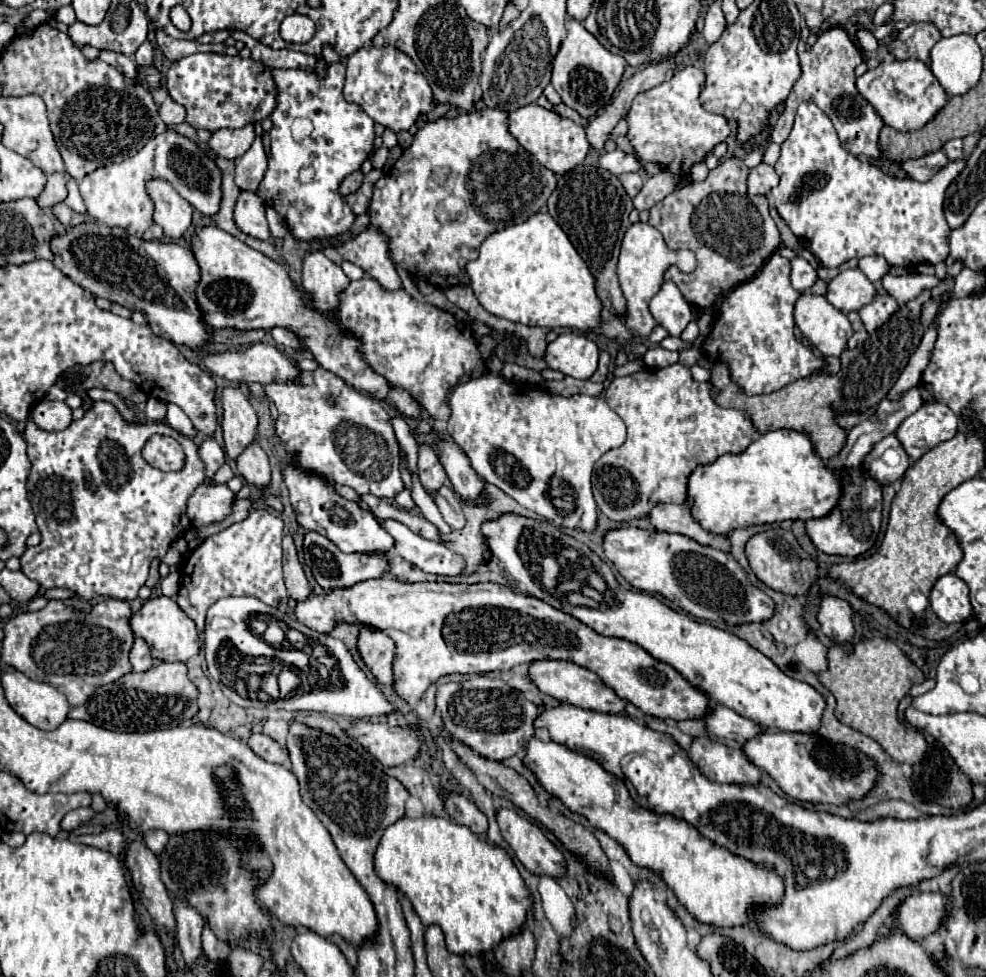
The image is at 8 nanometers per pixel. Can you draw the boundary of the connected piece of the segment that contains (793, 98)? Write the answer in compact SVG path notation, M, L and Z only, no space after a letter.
M838 27L824 31L818 37L818 41L812 45L810 51L802 51L800 53L802 75L794 83L788 99L784 101L784 111L778 117L778 123L774 125L774 129L770 133L772 143L782 145L786 141L786 137L790 135L798 105L802 101L814 101L834 123L838 137L840 137L842 145L846 147L846 151L850 151L856 157L872 157L872 159L884 157L882 149L878 147L878 133L884 127L884 123L882 123L880 115L874 111L874 107L856 89L854 69L858 63L862 63L862 55L860 55L858 47L850 41L846 31L838 29Z

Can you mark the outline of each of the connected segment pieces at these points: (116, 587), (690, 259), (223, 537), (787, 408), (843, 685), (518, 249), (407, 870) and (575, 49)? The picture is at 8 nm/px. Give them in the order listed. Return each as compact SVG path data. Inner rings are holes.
M96 401L82 419L72 421L64 431L40 431L28 421L24 439L32 463L26 487L42 533L42 543L26 549L20 557L22 573L38 581L44 589L66 587L88 601L94 599L94 595L126 601L136 599L138 589L148 579L150 561L154 557L164 557L170 543L192 527L186 517L186 499L190 497L190 491L202 483L202 463L198 463L196 443L166 423L128 423L108 401ZM154 433L168 435L182 445L186 461L180 471L160 471L144 461L142 447Z
M634 223L628 227L628 231L624 233L622 239L622 247L620 247L620 259L618 259L618 279L620 279L620 287L622 293L628 301L628 311L626 317L622 319L624 325L628 329L632 329L636 335L640 337L648 337L652 333L652 329L658 325L658 321L652 317L648 305L650 299L660 291L662 287L662 277L666 267L676 265L685 273L690 273L697 266L695 254L687 249L679 251L670 251L660 235L660 231L656 231L654 227L650 227L648 223Z
M253 509L246 521L234 523L218 535L210 535L198 545L182 569L180 591L176 603L196 623L198 631L204 629L204 617L212 603L230 595L250 595L266 605L286 611L288 593L282 581L282 541L284 523L280 517L266 509Z
M922 291L918 297L910 299L904 307L900 307L880 329L876 329L870 339L866 339L856 349L846 349L840 355L840 371L836 375L810 375L768 395L762 393L748 397L744 389L732 381L730 367L718 361L712 367L710 379L714 387L714 401L720 407L744 409L760 433L772 429L802 431L814 443L816 453L822 459L830 459L840 453L848 437L848 431L836 423L836 417L840 413L862 413L870 407L876 407L888 395L888 391L894 387L900 373L904 371L910 355L922 341L926 327L922 325L920 315L928 301L930 291ZM876 349L880 357L876 357Z
M862 639L852 645L840 645L832 643L828 647L828 669L818 673L820 683L836 697L836 709L834 715L838 721L854 727L856 731L862 731L864 735L870 735L874 741L878 741L886 753L898 761L898 763L918 763L922 755L926 753L926 741L916 729L908 729L900 719L898 719L898 703L904 699L910 691L912 685L924 681L924 673L888 639Z
M536 213L524 223L492 231L482 241L478 259L470 261L466 271L474 295L496 317L528 327L572 327L582 331L590 331L600 323L602 303L594 291L594 277L548 213Z
M400 817L394 825L386 827L374 853L374 869L384 883L394 885L410 899L422 925L438 925L442 929L446 949L456 955L478 955L480 951L490 951L504 937L520 931L526 923L526 913L532 907L524 881L508 853L500 847L492 847L486 839L478 839L468 827L450 823L446 817Z
M568 17L566 39L562 41L554 57L550 83L560 95L564 105L568 105L570 109L576 109L584 119L588 119L606 107L606 103L610 101L614 89L622 79L624 67L626 67L626 61L622 59L622 55L614 55L608 49L604 49L598 43L598 39L590 31L586 31L586 27L580 21Z

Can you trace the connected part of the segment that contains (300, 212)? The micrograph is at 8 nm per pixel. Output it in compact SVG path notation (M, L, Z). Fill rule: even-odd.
M342 63L328 65L330 73L326 79L318 79L314 71L302 71L302 69L274 69L272 77L276 81L276 87L280 91L278 95L278 107L272 113L272 157L268 159L268 171L256 191L256 195L264 201L266 207L272 207L282 219L288 221L288 229L298 241L330 241L336 239L352 229L352 223L356 219L354 211L350 205L344 201L340 195L340 183L344 181L346 175L354 173L360 169L360 165L372 155L374 151L374 121L360 109L350 105L344 95L342 95L342 85L344 85L344 71L346 67ZM296 117L310 117L314 123L314 133L306 137L302 143L296 143L290 137L290 125ZM310 169L310 175L304 175L302 171Z

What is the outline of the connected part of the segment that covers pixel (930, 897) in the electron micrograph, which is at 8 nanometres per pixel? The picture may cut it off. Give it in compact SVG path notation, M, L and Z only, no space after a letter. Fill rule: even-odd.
M912 893L912 895L908 895L908 897L896 907L896 911L894 911L894 923L896 923L896 927L898 927L906 937L920 941L920 939L924 939L928 933L934 933L934 931L938 929L938 925L940 925L940 921L942 921L942 917L946 915L948 907L950 907L950 901L948 901L948 897L942 895L942 893Z

